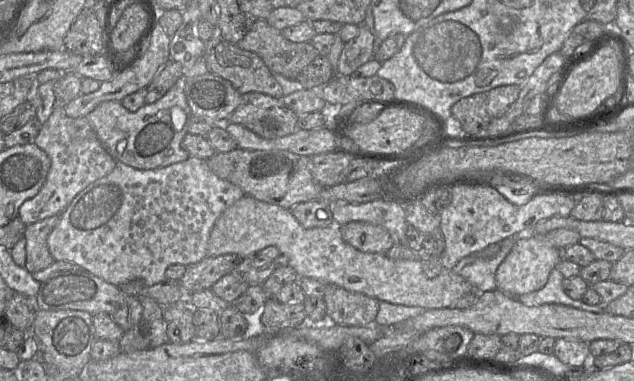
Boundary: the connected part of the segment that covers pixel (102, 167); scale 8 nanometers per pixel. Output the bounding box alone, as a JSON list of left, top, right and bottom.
[18,108,116,225]

